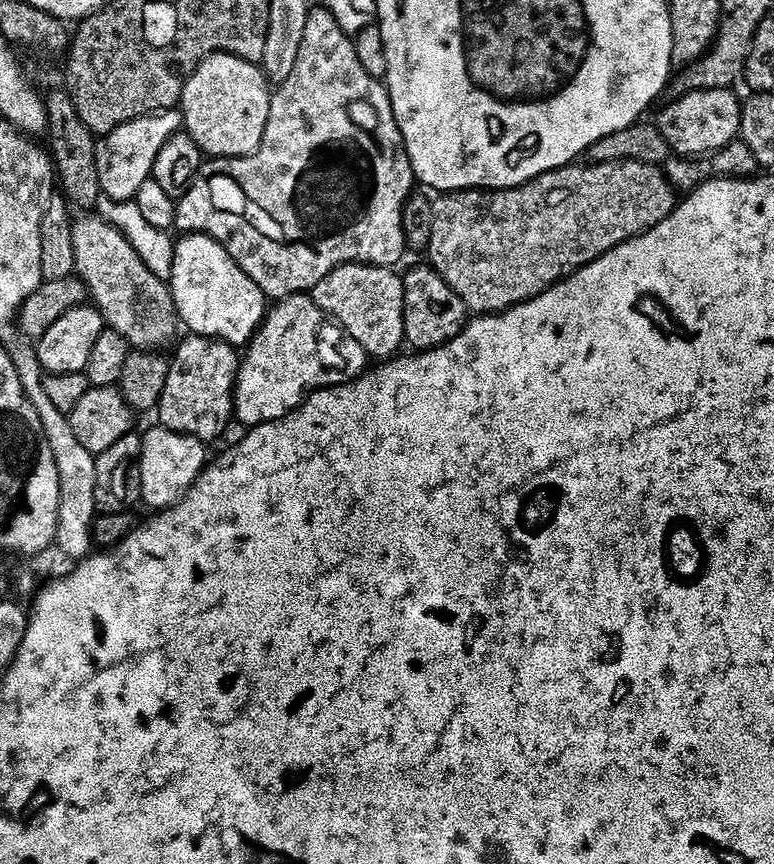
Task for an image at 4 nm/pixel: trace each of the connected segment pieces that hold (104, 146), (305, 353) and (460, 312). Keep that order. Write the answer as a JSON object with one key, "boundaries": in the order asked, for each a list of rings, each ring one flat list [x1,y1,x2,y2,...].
{"boundaries":[[[157,115,139,116,114,129,98,143,96,150,96,170,101,193,114,201,129,202,153,173,154,159,159,153]],[[293,294,275,301,259,321,255,335,248,340,236,370,234,387,234,416,244,426,263,424,267,420,280,420,317,386,323,385,324,364,320,361,320,327,326,317,320,307,312,301,311,295]],[[421,262,417,268,403,273,404,281,404,338,416,350,440,347,453,336,457,336,466,323,464,300,454,294,442,277,427,263]]]}

